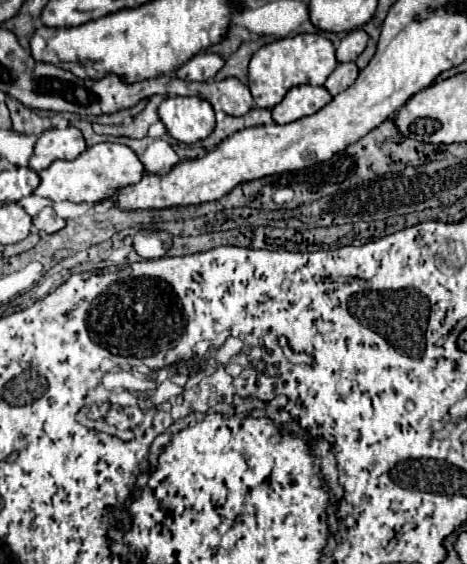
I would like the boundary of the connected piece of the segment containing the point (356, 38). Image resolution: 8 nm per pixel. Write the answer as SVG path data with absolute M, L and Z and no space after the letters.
M361 28L349 32L349 34L341 40L341 44L339 44L339 48L337 48L337 62L351 62L351 60L355 60L355 58L365 50L367 38L369 38L369 36L367 36L365 30L361 30Z

